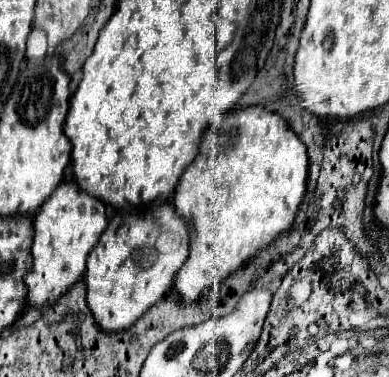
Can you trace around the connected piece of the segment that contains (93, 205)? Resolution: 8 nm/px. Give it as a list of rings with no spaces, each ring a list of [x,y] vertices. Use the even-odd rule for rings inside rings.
[[[61,182],[39,208],[39,212],[35,212],[33,226],[33,268],[25,278],[29,290],[27,302],[35,306],[47,306],[67,292],[67,288],[71,288],[79,278],[83,278],[85,258],[107,226],[105,204],[99,198],[81,192],[75,182]]]

